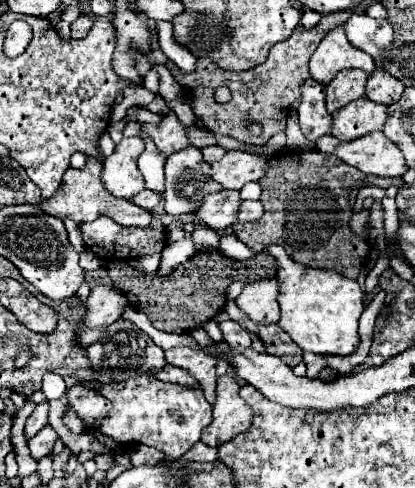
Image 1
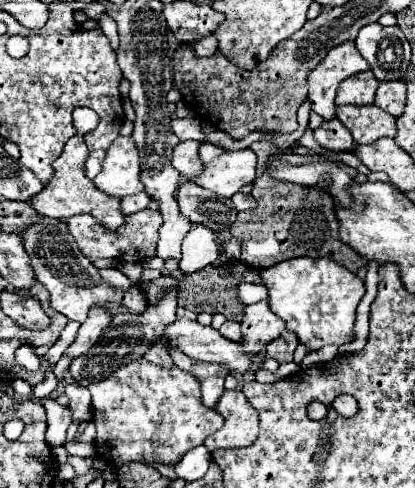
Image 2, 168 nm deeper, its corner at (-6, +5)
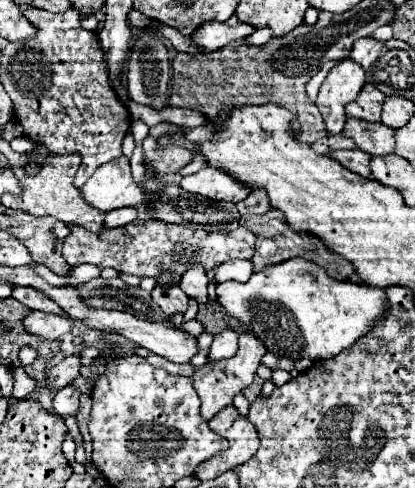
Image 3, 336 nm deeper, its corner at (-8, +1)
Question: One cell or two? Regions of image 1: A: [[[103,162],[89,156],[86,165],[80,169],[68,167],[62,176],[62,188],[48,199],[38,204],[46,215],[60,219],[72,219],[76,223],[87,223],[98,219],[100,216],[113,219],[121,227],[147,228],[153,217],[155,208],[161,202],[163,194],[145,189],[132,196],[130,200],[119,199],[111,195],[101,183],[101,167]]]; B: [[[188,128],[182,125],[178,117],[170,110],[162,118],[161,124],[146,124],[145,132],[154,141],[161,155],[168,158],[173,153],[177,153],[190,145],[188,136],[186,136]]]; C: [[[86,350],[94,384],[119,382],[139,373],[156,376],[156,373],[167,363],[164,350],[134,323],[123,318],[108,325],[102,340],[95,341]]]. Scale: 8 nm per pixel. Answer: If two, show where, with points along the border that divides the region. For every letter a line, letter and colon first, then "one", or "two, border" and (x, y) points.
A: two, border (129, 201), (142, 209), (153, 212)
B: one
C: one

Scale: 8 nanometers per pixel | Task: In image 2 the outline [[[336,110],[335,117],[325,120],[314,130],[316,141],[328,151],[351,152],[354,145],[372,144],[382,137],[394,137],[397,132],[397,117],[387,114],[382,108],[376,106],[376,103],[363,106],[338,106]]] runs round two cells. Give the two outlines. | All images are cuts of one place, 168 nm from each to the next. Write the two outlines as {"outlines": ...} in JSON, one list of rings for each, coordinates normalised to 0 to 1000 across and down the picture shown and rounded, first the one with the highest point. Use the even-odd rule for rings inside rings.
{"outlines":[[[[906,211],[810,221],[807,240],[843,268],[855,297],[887,297],[920,281],[949,281],[957,240],[933,234]]],[[[812,240],[776,250],[773,258],[757,266],[757,283],[771,299],[812,314],[846,311],[855,297],[843,268],[812,246]]]]}

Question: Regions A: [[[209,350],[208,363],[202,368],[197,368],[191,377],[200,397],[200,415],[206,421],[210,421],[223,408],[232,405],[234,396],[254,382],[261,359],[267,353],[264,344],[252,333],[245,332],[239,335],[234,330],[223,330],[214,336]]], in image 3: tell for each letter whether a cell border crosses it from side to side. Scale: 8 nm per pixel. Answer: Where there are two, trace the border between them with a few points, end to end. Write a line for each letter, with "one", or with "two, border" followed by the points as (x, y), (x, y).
A: two, border (239, 335), (237, 349), (230, 357), (208, 363)

